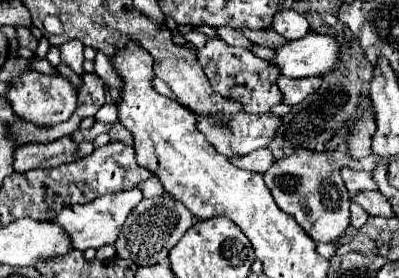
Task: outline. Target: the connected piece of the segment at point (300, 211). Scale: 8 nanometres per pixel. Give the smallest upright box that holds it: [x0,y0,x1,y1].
[264,149,366,243]

